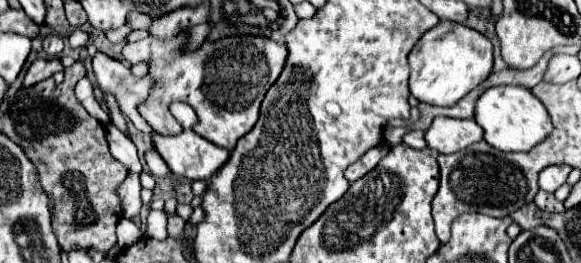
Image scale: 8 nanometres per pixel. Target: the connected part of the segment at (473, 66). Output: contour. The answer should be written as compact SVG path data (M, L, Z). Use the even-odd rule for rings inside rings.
M440 21L424 33L410 53L410 93L430 105L448 107L458 103L466 93L478 87L492 73L494 55L492 43L486 35L462 25Z

